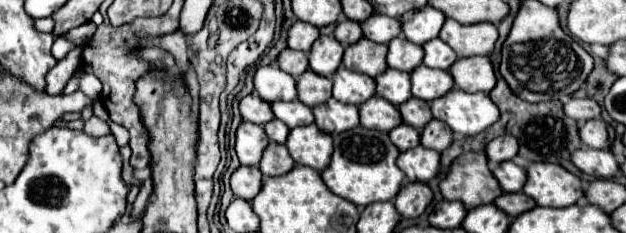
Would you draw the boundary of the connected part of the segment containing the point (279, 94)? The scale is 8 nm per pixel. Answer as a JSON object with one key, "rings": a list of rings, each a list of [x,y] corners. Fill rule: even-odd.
{"rings":[[[278,65],[258,67],[254,75],[254,89],[268,103],[296,99],[296,79],[284,73]]]}

